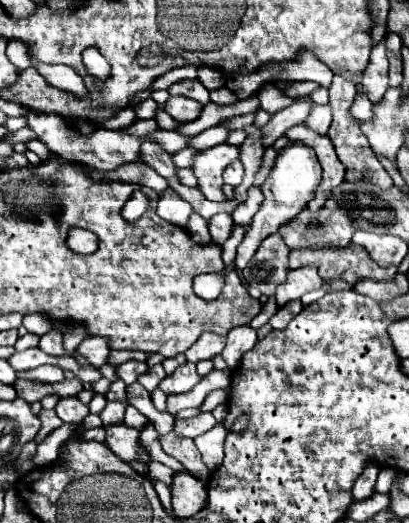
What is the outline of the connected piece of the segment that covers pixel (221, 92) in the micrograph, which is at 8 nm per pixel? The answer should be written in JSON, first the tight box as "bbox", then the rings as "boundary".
{"bbox":[210,87,238,105],"boundary":[[[220,87],[220,89],[212,91],[210,97],[216,105],[230,105],[230,103],[238,101],[238,97],[234,97],[234,93],[230,93],[230,89],[226,89],[226,87]]]}

